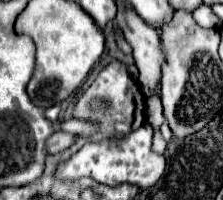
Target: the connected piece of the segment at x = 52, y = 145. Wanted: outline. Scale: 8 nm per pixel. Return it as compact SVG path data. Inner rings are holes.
M56 131L56 133L52 133L52 135L46 139L46 151L48 151L48 153L60 153L60 151L68 149L72 143L74 143L74 135Z

